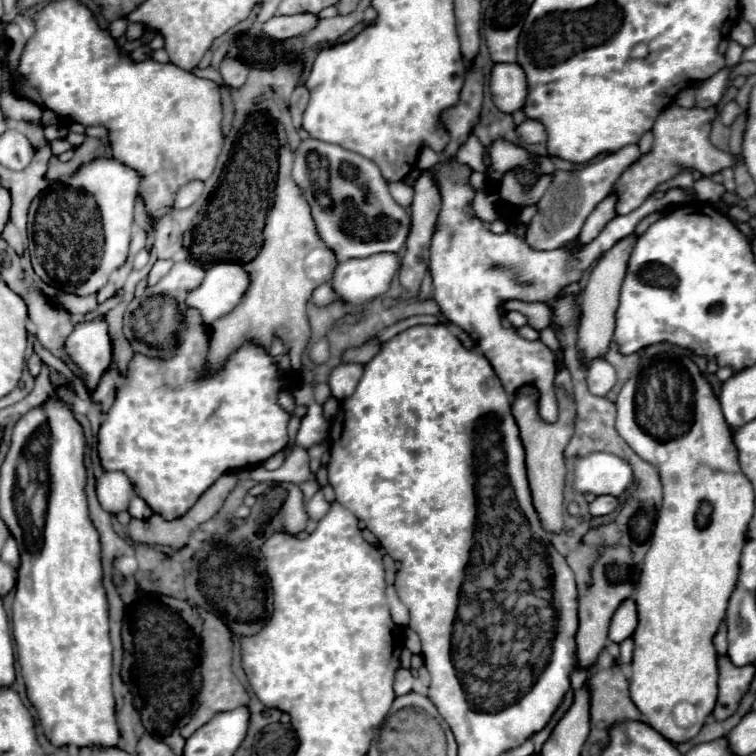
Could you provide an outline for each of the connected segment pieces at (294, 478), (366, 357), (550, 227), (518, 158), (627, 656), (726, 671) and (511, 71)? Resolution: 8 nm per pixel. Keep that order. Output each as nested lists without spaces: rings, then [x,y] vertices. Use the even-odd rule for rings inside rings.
[[[295,446],[289,456],[285,458],[283,466],[273,470],[273,472],[267,472],[263,466],[257,466],[253,472],[251,472],[253,480],[255,482],[265,482],[265,480],[273,480],[273,482],[291,482],[291,484],[301,484],[301,482],[307,482],[307,480],[315,480],[315,476],[311,474],[311,468],[309,468],[309,456],[307,456],[307,450],[303,446]]]
[[[373,340],[373,342],[369,342],[369,344],[365,344],[363,348],[349,350],[349,352],[343,356],[343,360],[345,360],[345,362],[363,362],[363,364],[367,364],[367,362],[379,352],[379,348],[381,348],[381,342]],[[351,358],[355,358],[355,360],[351,360]]]
[[[629,144],[627,148],[621,148],[619,152],[609,154],[599,162],[587,164],[581,170],[571,170],[571,172],[555,170],[547,192],[537,202],[535,216],[527,224],[525,240],[527,240],[529,248],[533,248],[533,250],[555,250],[555,248],[565,248],[571,242],[575,242],[575,238],[577,238],[583,222],[587,220],[587,216],[597,208],[597,204],[603,198],[609,196],[609,192],[611,192],[615,180],[621,176],[623,168],[627,168],[627,164],[633,164],[639,156],[641,156],[639,146]]]
[[[497,140],[489,148],[489,156],[491,156],[489,180],[499,182],[509,168],[515,168],[517,164],[525,164],[527,158],[529,158],[529,152],[523,150],[523,148],[513,146],[513,144],[505,142],[505,140]]]
[[[627,638],[621,642],[621,656],[619,656],[619,664],[629,664],[633,658],[633,638]]]
[[[719,656],[717,666],[719,666],[719,698],[713,710],[713,718],[725,720],[737,712],[739,702],[743,694],[749,690],[749,684],[753,680],[755,666],[747,664],[737,668],[729,660],[729,656]]]
[[[495,64],[491,70],[491,100],[493,104],[505,112],[511,114],[523,106],[523,96],[527,96],[527,82],[523,80],[523,70],[519,64]]]

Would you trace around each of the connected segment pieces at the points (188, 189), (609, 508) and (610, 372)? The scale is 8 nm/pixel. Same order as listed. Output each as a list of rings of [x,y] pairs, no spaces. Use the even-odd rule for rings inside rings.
[[[191,180],[187,184],[183,184],[175,196],[173,208],[189,208],[203,192],[203,182],[201,180]]]
[[[597,496],[591,504],[589,504],[589,514],[591,516],[605,516],[609,512],[613,512],[617,508],[617,498],[615,496]]]
[[[603,358],[593,360],[587,368],[587,384],[591,394],[595,396],[607,396],[609,390],[615,386],[615,368],[605,362]]]

